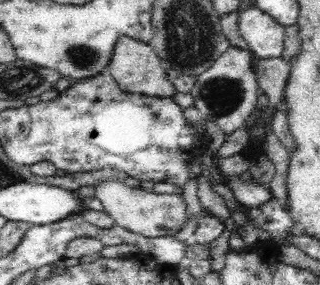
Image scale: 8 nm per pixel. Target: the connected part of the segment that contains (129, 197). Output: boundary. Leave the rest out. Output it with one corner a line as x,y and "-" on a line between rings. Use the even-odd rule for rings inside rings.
113,176
93,187
95,197
101,201
105,213
114,219
115,225
145,237
173,237
186,221
186,200
182,194
155,193
143,188
131,188
125,181
113,180

